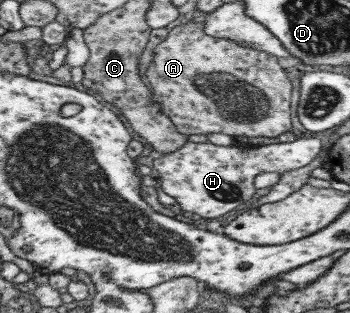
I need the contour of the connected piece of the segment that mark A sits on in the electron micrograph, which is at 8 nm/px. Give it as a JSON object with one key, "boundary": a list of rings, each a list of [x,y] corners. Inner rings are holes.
{"boundary":[[[200,19],[192,22],[187,22],[173,27],[165,37],[165,39],[157,44],[151,50],[151,60],[149,65],[145,68],[145,78],[151,86],[151,100],[155,104],[159,104],[161,114],[165,114],[177,132],[182,135],[189,136],[189,134],[227,134],[233,138],[275,138],[279,134],[291,132],[291,122],[289,114],[289,94],[291,94],[291,82],[285,76],[284,69],[277,63],[277,57],[265,53],[263,51],[255,50],[251,47],[243,47],[231,41],[231,39],[212,37],[203,33],[203,23]]]}

